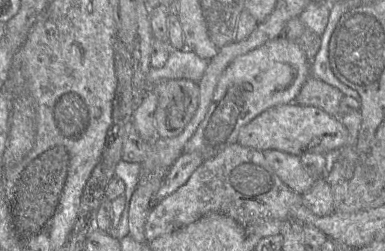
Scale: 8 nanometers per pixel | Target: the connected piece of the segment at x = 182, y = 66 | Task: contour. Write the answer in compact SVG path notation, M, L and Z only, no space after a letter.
M170 49L166 64L161 68L150 68L147 87L169 79L189 79L198 83L208 67L209 61L200 58L189 49Z

